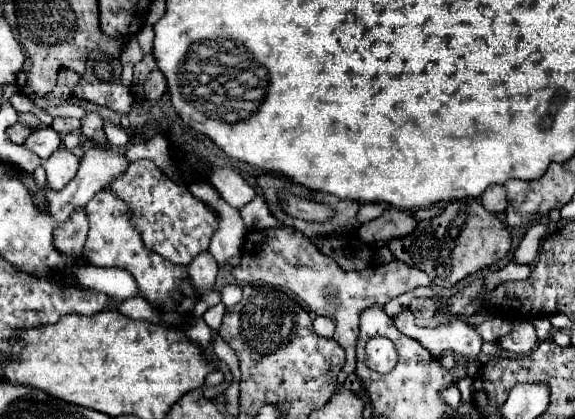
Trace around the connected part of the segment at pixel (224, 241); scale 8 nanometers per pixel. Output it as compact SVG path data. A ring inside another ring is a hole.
M191 183L189 185L189 191L193 191L193 195L201 197L201 201L209 203L209 207L213 207L217 211L217 217L221 219L213 239L211 239L211 245L209 245L209 253L213 255L213 259L217 261L217 265L223 265L223 263L229 263L231 257L237 257L241 255L241 247L243 247L243 241L245 241L245 233L247 233L247 227L241 219L241 213L239 209L235 207L229 207L221 195L217 195L215 189L209 189L205 183Z

